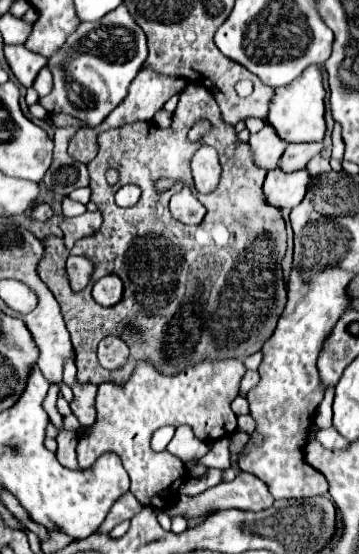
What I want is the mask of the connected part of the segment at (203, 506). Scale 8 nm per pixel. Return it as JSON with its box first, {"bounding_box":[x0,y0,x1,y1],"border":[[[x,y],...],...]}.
{"bounding_box":[164,473,274,521],"border":[[[238,473],[238,477],[234,481],[220,483],[220,485],[216,485],[216,487],[212,487],[212,489],[208,489],[208,491],[196,495],[196,497],[178,495],[176,501],[170,507],[166,507],[164,511],[170,517],[182,515],[182,517],[186,517],[190,521],[190,519],[196,519],[200,515],[208,515],[210,511],[218,511],[218,509],[236,507],[236,509],[244,509],[244,511],[262,511],[262,509],[268,509],[272,503],[274,503],[274,497],[272,497],[272,493],[268,491],[268,485],[262,479],[258,479],[258,477],[250,475],[250,473]]]}

